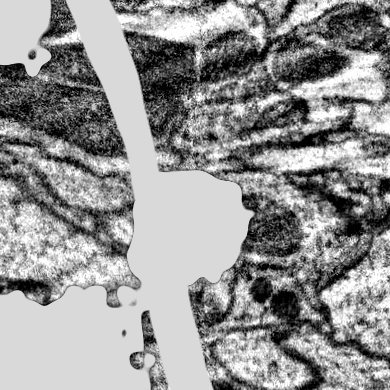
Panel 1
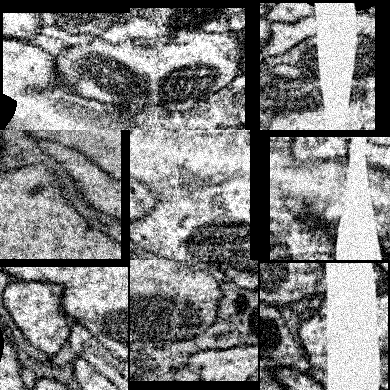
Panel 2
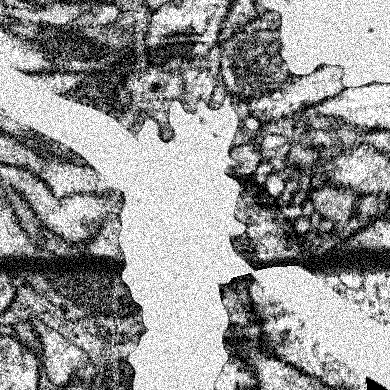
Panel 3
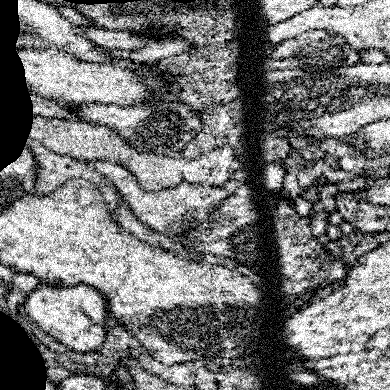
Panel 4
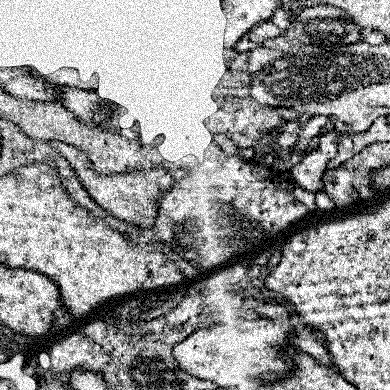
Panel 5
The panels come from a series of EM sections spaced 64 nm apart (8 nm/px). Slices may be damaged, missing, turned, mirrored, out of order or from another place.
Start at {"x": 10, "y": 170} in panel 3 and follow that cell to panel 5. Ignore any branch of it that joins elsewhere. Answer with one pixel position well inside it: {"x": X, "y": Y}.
{"x": 134, "y": 198}

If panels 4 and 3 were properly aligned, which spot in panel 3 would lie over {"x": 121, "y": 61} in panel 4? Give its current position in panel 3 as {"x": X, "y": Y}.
{"x": 56, "y": 34}

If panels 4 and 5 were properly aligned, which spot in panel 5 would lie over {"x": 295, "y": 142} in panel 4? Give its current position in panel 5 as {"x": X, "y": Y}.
{"x": 293, "y": 118}

